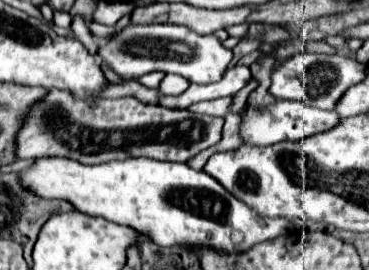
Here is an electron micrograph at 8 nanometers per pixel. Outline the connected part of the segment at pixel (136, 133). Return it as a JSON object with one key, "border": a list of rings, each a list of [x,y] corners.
{"border":[[[47,91],[29,115],[25,115],[17,131],[17,159],[37,157],[69,157],[85,165],[105,163],[111,159],[151,157],[161,161],[187,163],[203,149],[221,139],[223,119],[197,115],[187,109],[167,109],[161,105],[145,105],[135,97],[101,99],[97,107],[69,95],[69,91]]]}

